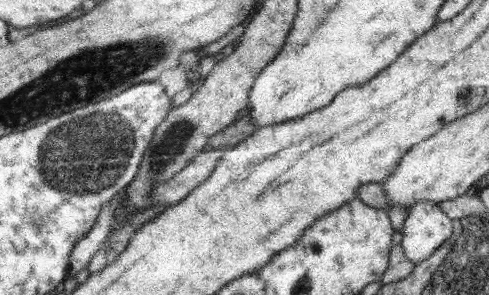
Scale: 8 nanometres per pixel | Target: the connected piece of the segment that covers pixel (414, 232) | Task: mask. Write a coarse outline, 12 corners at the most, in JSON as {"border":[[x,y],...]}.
{"border":[[439,204],[410,206],[401,231],[418,264],[449,240],[453,219]]}

